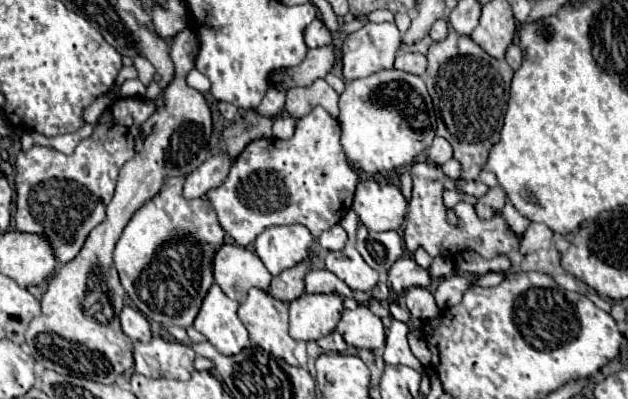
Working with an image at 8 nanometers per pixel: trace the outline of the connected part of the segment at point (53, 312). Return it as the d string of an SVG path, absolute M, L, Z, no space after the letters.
M192 29L180 31L170 47L170 59L176 69L174 79L162 91L164 105L156 107L142 123L134 143L134 157L120 169L116 193L106 207L106 219L90 231L76 259L60 265L48 281L48 289L42 297L42 315L32 319L26 331L26 343L32 357L46 369L86 377L98 383L114 383L134 363L132 339L120 331L116 305L124 305L126 293L118 279L112 253L128 219L132 219L148 199L154 199L160 193L166 177L188 175L210 157L210 109L202 93L186 85L186 75L194 69L196 55L196 33Z

